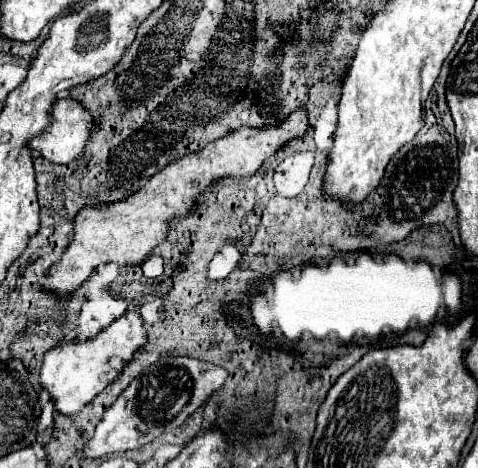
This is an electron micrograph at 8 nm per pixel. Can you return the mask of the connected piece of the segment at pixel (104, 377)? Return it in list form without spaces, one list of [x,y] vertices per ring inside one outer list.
[[[126,311],[112,325],[86,341],[62,341],[54,349],[48,349],[40,369],[40,381],[50,391],[56,403],[56,411],[64,415],[78,413],[88,405],[102,389],[106,389],[122,369],[134,359],[134,355],[148,343],[142,315],[138,311]]]

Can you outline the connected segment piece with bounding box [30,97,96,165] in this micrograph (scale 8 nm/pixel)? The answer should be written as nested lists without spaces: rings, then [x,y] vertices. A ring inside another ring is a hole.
[[[62,97],[56,101],[56,109],[52,111],[52,127],[48,127],[40,137],[30,141],[30,149],[38,151],[44,159],[52,163],[66,165],[74,161],[78,155],[82,155],[84,147],[90,143],[90,135],[96,129],[96,121],[90,115],[90,111],[72,97]]]

